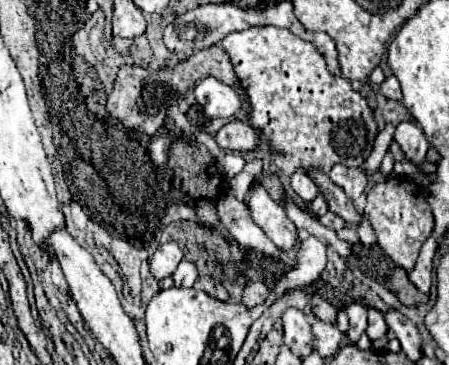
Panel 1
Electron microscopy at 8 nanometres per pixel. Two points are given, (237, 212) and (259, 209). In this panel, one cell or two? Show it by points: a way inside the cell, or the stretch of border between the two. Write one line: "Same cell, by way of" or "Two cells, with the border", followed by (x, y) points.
Two cells, with the border (245, 201), (252, 221), (264, 231), (276, 247), (279, 247), (281, 253)

